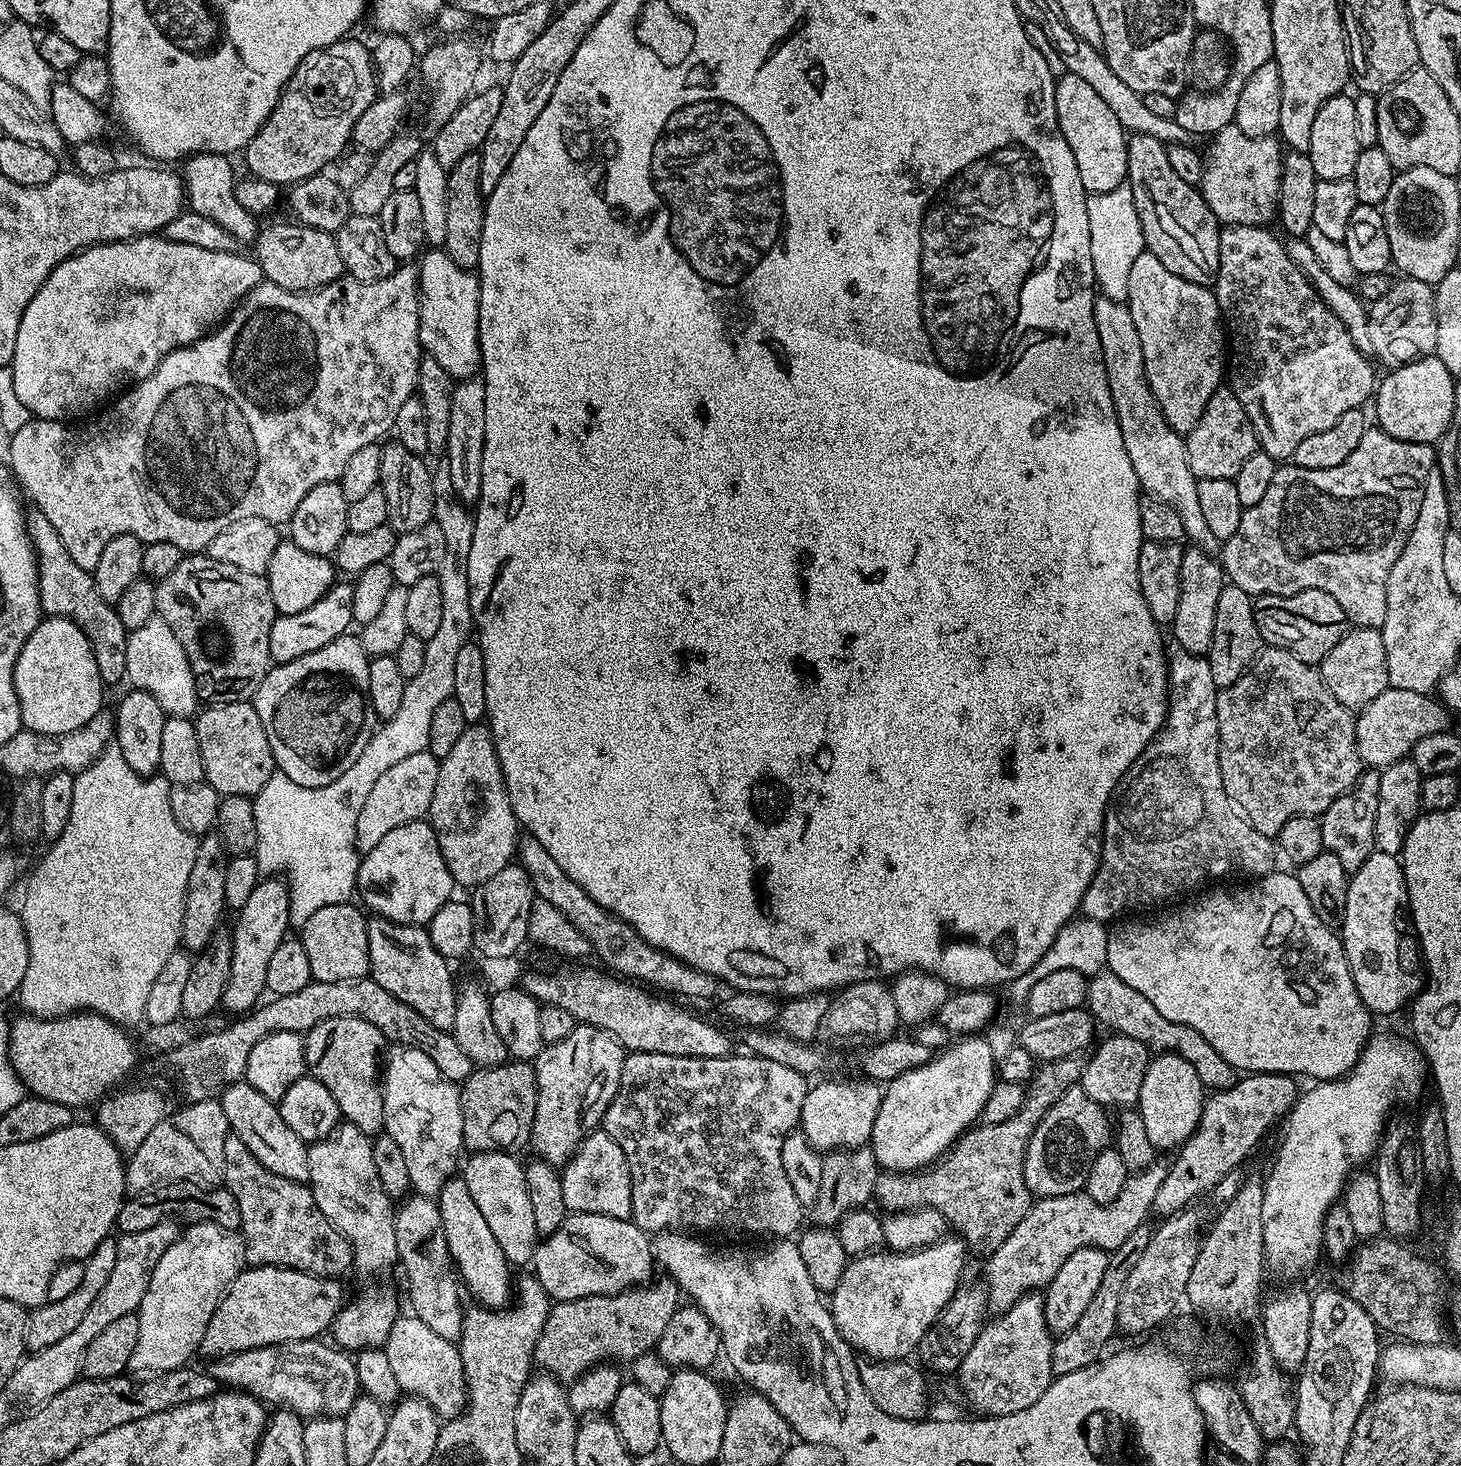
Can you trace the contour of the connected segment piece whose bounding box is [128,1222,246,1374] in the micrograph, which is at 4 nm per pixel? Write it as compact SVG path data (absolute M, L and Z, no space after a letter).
M202 1222L201 1224L189 1223L181 1231L180 1235L176 1237L176 1241L170 1246L170 1250L166 1250L166 1254L162 1254L162 1258L158 1258L158 1266L154 1266L154 1274L150 1278L150 1286L146 1290L146 1294L142 1298L140 1307L136 1312L136 1317L138 1318L138 1343L134 1345L134 1354L130 1354L130 1362L128 1363L129 1373L159 1374L161 1372L169 1372L170 1370L178 1370L185 1367L191 1361L188 1359L192 1355L195 1357L199 1353L202 1334L206 1334L206 1326L210 1326L210 1318L214 1318L214 1310L218 1310L218 1302L223 1298L225 1290L234 1282L234 1278L238 1278L238 1274L244 1271L246 1267L245 1254L246 1246L244 1245L244 1237L235 1228L218 1226L214 1222Z

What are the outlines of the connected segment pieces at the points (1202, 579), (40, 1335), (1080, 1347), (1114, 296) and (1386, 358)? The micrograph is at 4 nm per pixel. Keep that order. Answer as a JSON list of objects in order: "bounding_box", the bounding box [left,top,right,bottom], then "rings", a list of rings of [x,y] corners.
[{"bounding_box":[1170,546,1225,657],"rings":[[[1195,546],[1184,548],[1178,610],[1170,625],[1175,643],[1182,650],[1195,656],[1207,657],[1210,642],[1214,642],[1214,614],[1218,614],[1218,594],[1222,594],[1225,583],[1221,561],[1215,555]]]},{"bounding_box":[24,1238,118,1353],"rings":[[[109,1238],[98,1242],[98,1246],[94,1246],[94,1250],[88,1255],[87,1260],[83,1261],[84,1273],[80,1276],[80,1285],[70,1289],[65,1296],[60,1296],[57,1300],[56,1297],[49,1299],[47,1304],[42,1304],[29,1311],[26,1322],[26,1338],[24,1339],[25,1349],[29,1353],[41,1352],[46,1350],[46,1346],[54,1346],[54,1342],[66,1338],[66,1334],[71,1334],[76,1329],[78,1322],[82,1322],[82,1317],[89,1312],[94,1298],[98,1298],[102,1286],[106,1286],[107,1280],[110,1279],[110,1273],[114,1270],[114,1261],[117,1259],[118,1246],[115,1239]]]},{"bounding_box":[1050,1222,1154,1377],"rings":[[[1148,1222],[1140,1224],[1138,1230],[1134,1230],[1134,1234],[1130,1234],[1130,1238],[1126,1238],[1126,1242],[1122,1242],[1122,1246],[1118,1246],[1116,1251],[1109,1255],[1106,1274],[1102,1274],[1102,1286],[1098,1286],[1082,1318],[1078,1318],[1078,1323],[1071,1330],[1066,1330],[1066,1334],[1053,1339],[1050,1354],[1053,1377],[1074,1374],[1074,1370],[1089,1368],[1105,1355],[1104,1347],[1111,1342],[1112,1335],[1117,1335],[1118,1332],[1116,1323],[1118,1322],[1118,1302],[1122,1302],[1122,1286],[1126,1278],[1130,1278],[1130,1270],[1134,1270],[1138,1258],[1142,1258],[1142,1250],[1150,1246],[1150,1238],[1154,1231],[1153,1225],[1150,1225],[1151,1223]]]},{"bounding_box":[1086,183,1146,304],"rings":[[[1128,183],[1120,184],[1114,190],[1091,193],[1086,202],[1086,218],[1090,218],[1090,262],[1094,262],[1096,288],[1102,293],[1103,299],[1123,304],[1128,299],[1130,270],[1133,268],[1138,254],[1142,254],[1146,250],[1142,222],[1138,218],[1138,210],[1134,206],[1134,194]]]},{"bounding_box":[1367,278,1438,370],"rings":[[[1400,278],[1400,281],[1396,280],[1395,283],[1391,285],[1389,291],[1382,295],[1382,298],[1378,298],[1377,301],[1374,301],[1370,304],[1368,308],[1368,342],[1367,347],[1372,348],[1371,355],[1375,357],[1377,361],[1381,360],[1385,364],[1385,369],[1391,370],[1394,368],[1401,368],[1403,364],[1409,364],[1415,360],[1421,360],[1427,356],[1433,355],[1438,346],[1438,318],[1436,317],[1436,294],[1433,288],[1433,285],[1427,284],[1426,282],[1418,282],[1417,280],[1410,280],[1407,278]]]}]

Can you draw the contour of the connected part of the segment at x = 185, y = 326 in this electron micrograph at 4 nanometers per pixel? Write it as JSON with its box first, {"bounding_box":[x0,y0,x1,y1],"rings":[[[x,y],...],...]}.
{"bounding_box":[10,234,264,421],"rings":[[[141,234],[130,240],[119,240],[113,244],[95,244],[93,248],[84,248],[75,256],[66,258],[48,275],[46,282],[30,298],[30,306],[26,306],[26,314],[22,314],[22,326],[18,326],[18,342],[14,342],[14,358],[10,365],[14,378],[14,391],[22,406],[32,412],[33,417],[42,420],[75,421],[75,416],[88,412],[91,408],[99,409],[100,403],[111,401],[117,394],[137,385],[145,380],[175,348],[183,348],[185,344],[193,343],[208,335],[217,326],[228,319],[230,313],[239,305],[245,296],[250,295],[264,280],[264,271],[260,264],[251,255],[240,256],[239,251],[215,252],[214,250],[201,250],[199,246],[186,246],[182,242],[170,242],[162,234]]]}

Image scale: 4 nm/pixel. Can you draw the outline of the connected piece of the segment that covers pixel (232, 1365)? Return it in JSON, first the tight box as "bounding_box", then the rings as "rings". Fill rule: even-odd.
{"bounding_box":[206,1339,361,1418],"rings":[[[323,1339],[291,1340],[285,1344],[262,1346],[254,1350],[242,1350],[233,1356],[222,1356],[211,1361],[206,1371],[215,1378],[217,1385],[227,1386],[232,1390],[248,1393],[249,1396],[263,1402],[265,1405],[279,1406],[281,1409],[291,1409],[301,1418],[313,1416],[345,1417],[354,1406],[357,1396],[361,1395],[358,1380],[358,1370],[355,1359],[347,1351],[333,1346],[331,1343],[323,1344]]]}

